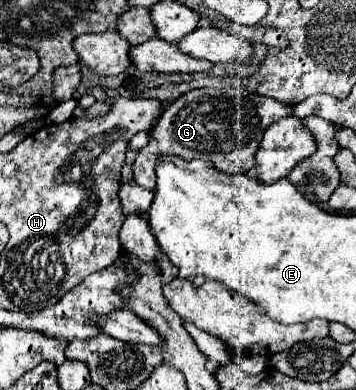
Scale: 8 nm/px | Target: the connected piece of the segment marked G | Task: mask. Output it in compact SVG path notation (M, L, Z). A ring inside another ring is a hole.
M193 89L163 111L149 133L149 143L135 157L133 179L143 189L155 191L155 167L163 155L203 159L221 173L247 173L255 165L253 155L265 129L287 115L291 115L291 107L245 89Z

